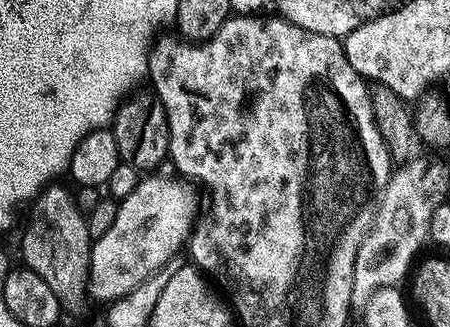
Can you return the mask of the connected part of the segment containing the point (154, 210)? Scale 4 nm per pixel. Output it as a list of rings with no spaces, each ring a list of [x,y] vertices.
[[[148,175],[145,176],[141,181],[134,187],[134,191],[130,191],[130,195],[126,195],[120,202],[116,211],[116,218],[114,223],[110,223],[110,231],[106,231],[106,235],[95,238],[94,244],[91,246],[91,282],[90,282],[90,293],[93,298],[96,297],[103,303],[111,303],[117,298],[124,296],[127,293],[131,293],[132,290],[136,289],[146,278],[151,277],[158,269],[158,263],[156,263],[156,257],[168,257],[171,253],[176,253],[179,249],[185,248],[186,242],[189,240],[190,234],[192,233],[194,226],[197,224],[196,221],[196,193],[191,189],[189,182],[184,179],[175,181],[172,177],[156,177],[160,175]]]

